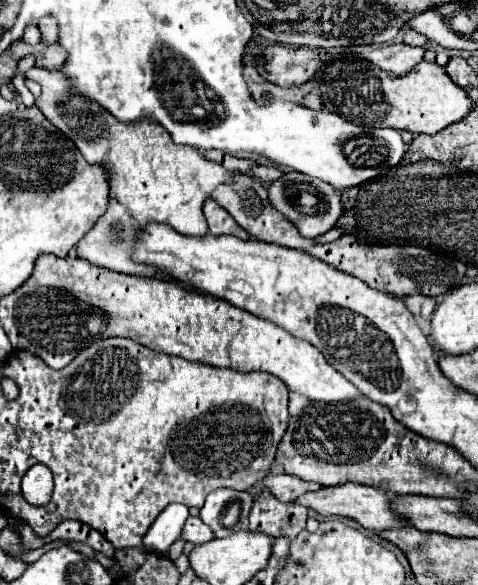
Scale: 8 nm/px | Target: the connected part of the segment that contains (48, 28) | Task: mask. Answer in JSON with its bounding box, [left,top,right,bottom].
[39,17,57,43]

